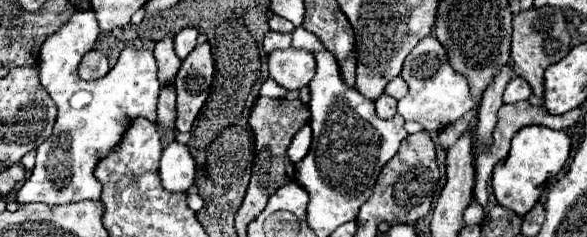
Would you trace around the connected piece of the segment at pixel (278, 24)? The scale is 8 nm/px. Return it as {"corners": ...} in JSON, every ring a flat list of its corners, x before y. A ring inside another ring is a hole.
{"corners":[[272,16,268,24,270,24,270,30,274,30,274,32,284,32,286,34,286,32,294,30,294,24,286,18,280,18,280,16]]}

